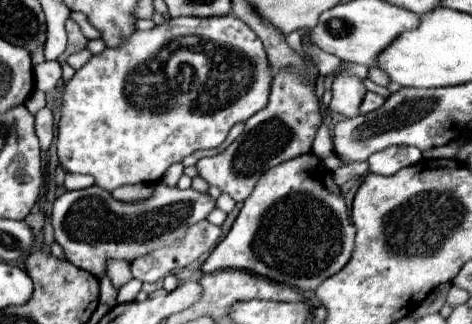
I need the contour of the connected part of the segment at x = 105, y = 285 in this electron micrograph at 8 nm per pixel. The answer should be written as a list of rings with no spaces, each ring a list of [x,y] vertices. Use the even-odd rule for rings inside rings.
[[[102,274],[100,276],[100,302],[106,302],[106,300],[116,300],[116,290],[114,290],[108,274]]]

